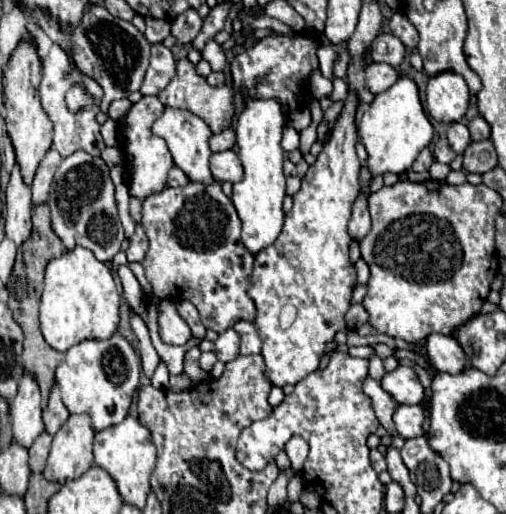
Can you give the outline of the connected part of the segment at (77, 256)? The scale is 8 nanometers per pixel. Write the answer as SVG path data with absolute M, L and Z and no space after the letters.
M75 247L71 253L51 259L45 269L45 289L39 311L41 333L45 341L61 353L85 339L109 339L119 325L119 301L121 297L111 269L97 261L89 249Z

